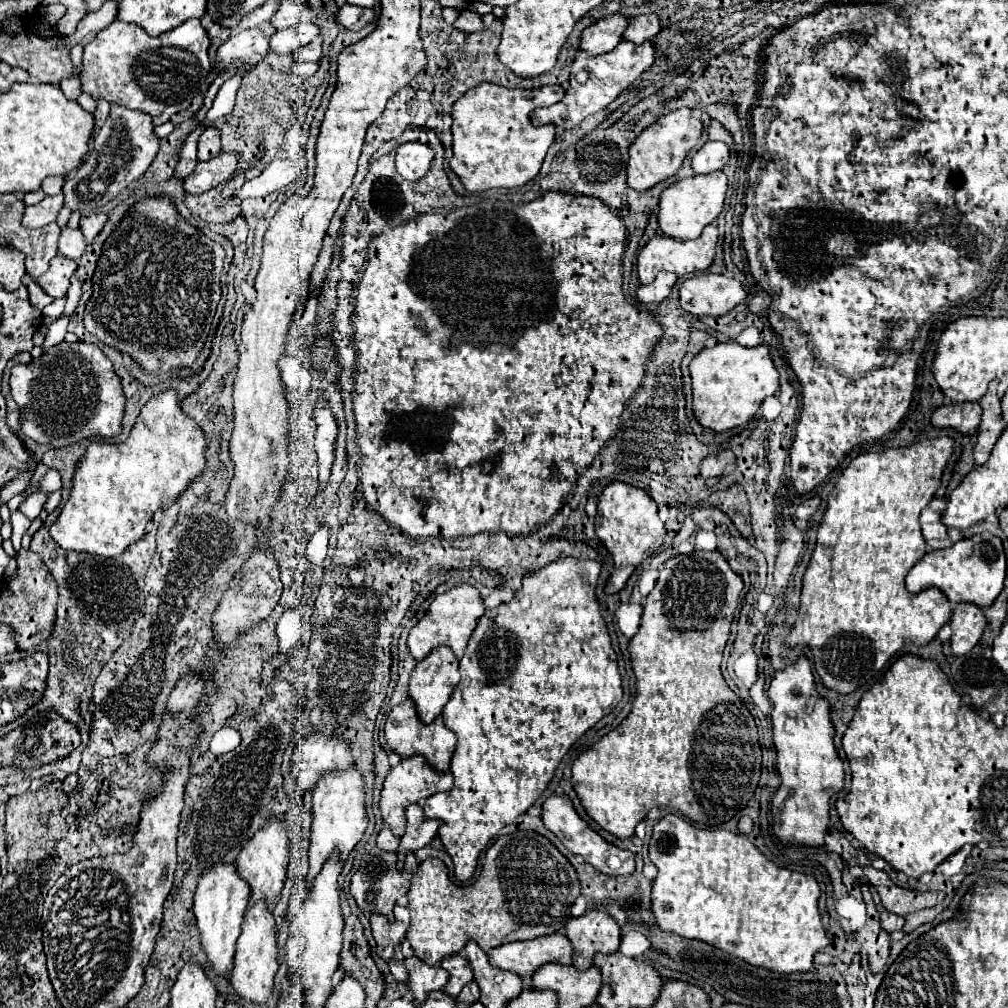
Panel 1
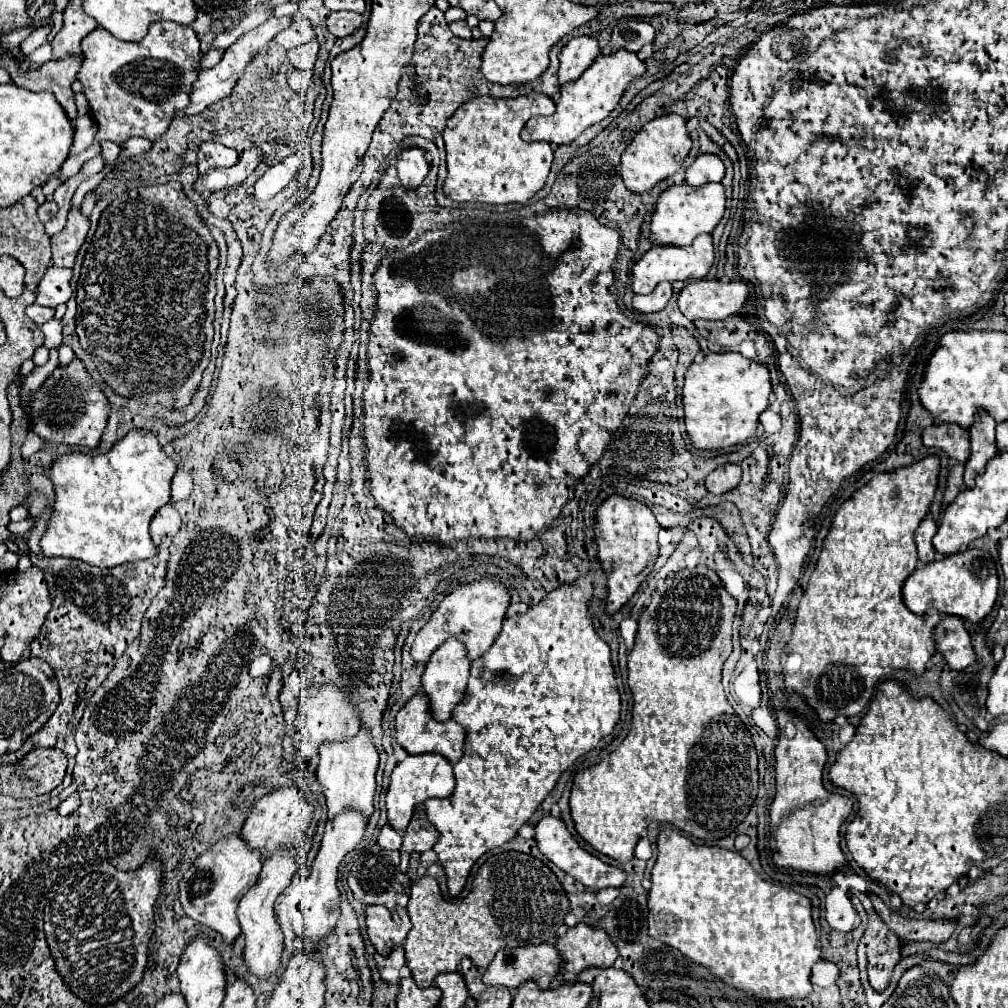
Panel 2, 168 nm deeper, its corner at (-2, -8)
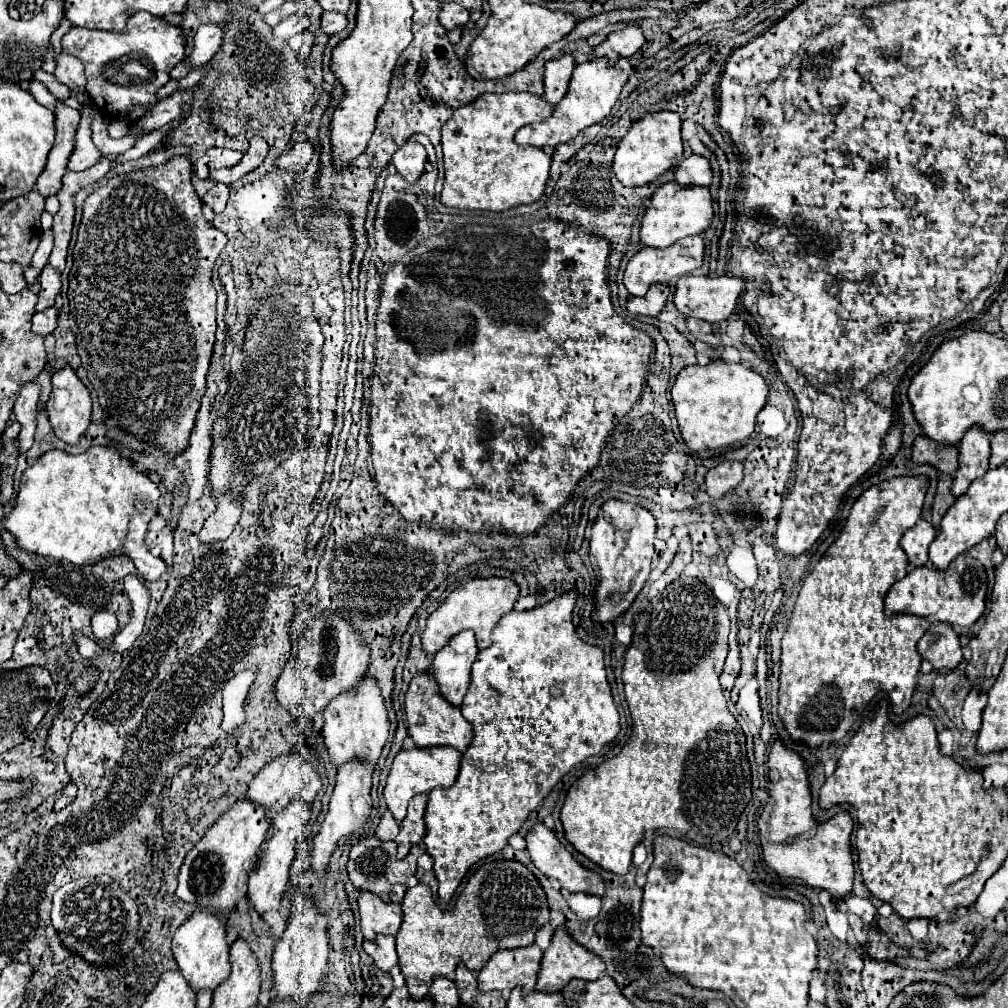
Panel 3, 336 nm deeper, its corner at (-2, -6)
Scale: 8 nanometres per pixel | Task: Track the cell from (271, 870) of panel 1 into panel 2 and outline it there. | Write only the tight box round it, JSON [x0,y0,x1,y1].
[241,785,315,859]

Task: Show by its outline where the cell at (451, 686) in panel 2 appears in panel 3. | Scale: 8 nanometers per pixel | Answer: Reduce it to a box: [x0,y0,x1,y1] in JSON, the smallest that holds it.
[431,631,477,707]

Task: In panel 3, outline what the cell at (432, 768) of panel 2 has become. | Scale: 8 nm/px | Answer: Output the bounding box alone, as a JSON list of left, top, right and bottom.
[383,747,461,821]

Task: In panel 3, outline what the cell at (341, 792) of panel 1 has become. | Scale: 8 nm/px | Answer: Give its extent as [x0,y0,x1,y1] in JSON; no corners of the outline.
[323,675,389,769]

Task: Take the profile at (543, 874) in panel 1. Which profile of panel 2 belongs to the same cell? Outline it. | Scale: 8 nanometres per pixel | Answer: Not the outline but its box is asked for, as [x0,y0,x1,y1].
[403,851,569,989]

